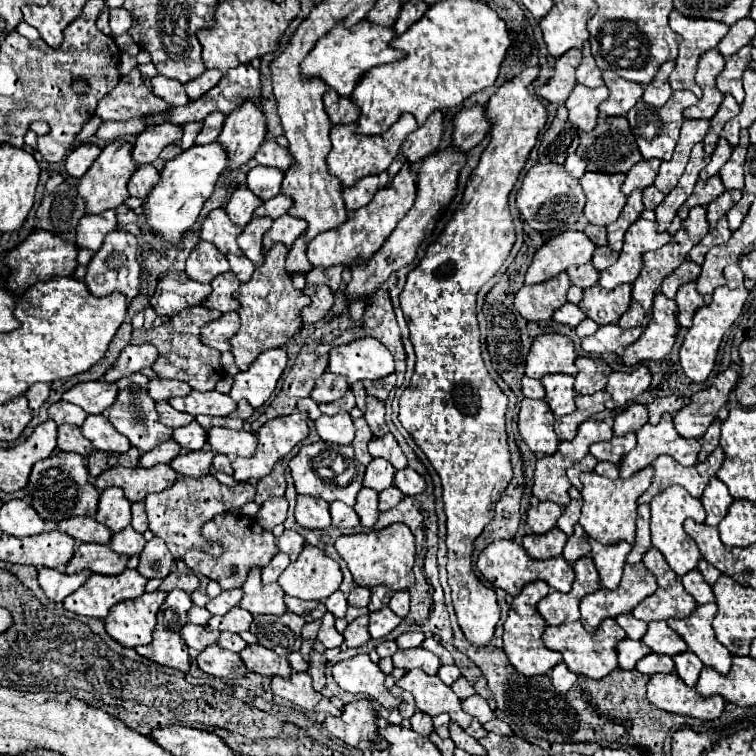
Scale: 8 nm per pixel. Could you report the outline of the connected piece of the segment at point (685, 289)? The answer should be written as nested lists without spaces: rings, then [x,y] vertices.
[[[689,281],[689,283],[681,285],[675,301],[679,305],[679,325],[689,327],[693,313],[703,305],[703,295],[695,289],[695,281]]]

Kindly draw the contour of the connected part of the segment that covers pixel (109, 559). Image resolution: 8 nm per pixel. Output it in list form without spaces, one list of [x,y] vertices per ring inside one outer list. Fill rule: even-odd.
[[[81,543],[73,555],[73,559],[67,563],[65,573],[77,573],[81,569],[91,569],[99,575],[119,575],[127,567],[129,557],[119,555],[111,551],[107,545],[95,545],[95,543]]]

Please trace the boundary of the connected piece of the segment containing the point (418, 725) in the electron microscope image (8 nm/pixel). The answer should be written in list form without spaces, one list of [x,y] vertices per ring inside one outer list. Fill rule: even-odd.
[[[417,711],[417,713],[411,717],[411,729],[417,731],[419,735],[425,735],[425,737],[427,737],[427,735],[433,731],[433,721],[431,721],[431,717],[429,717],[427,713]]]

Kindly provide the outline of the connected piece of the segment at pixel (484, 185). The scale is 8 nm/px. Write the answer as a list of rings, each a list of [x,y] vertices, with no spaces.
[[[529,67],[525,73],[513,77],[511,81],[503,83],[497,93],[491,95],[489,103],[485,105],[485,117],[491,121],[491,141],[487,149],[483,151],[479,165],[471,173],[467,181],[467,189],[463,193],[463,209],[455,211],[439,239],[429,245],[425,259],[407,275],[407,283],[401,299],[401,309],[405,313],[409,331],[411,331],[411,343],[415,347],[417,365],[415,373],[411,377],[411,385],[403,391],[399,399],[399,421],[405,431],[411,433],[415,443],[421,447],[421,451],[427,455],[431,465],[441,477],[443,483],[443,503],[445,503],[445,515],[447,515],[447,549],[449,549],[449,587],[453,597],[453,607],[457,621],[467,637],[469,643],[481,647],[487,645],[493,639],[495,625],[499,621],[499,607],[495,591],[481,585],[475,571],[471,571],[471,553],[473,553],[473,541],[477,535],[485,529],[485,525],[493,519],[493,509],[509,481],[513,479],[511,469],[511,453],[509,453],[509,441],[505,431],[505,413],[507,413],[507,397],[499,389],[499,385],[491,379],[489,371],[485,369],[485,363],[481,359],[479,349],[479,327],[475,317],[475,297],[477,291],[485,281],[489,281],[503,261],[507,259],[513,243],[515,243],[515,227],[509,213],[507,197],[519,177],[519,171],[523,169],[529,151],[535,147],[537,133],[547,121],[547,113],[543,103],[529,93],[529,85],[537,79],[539,67]]]

